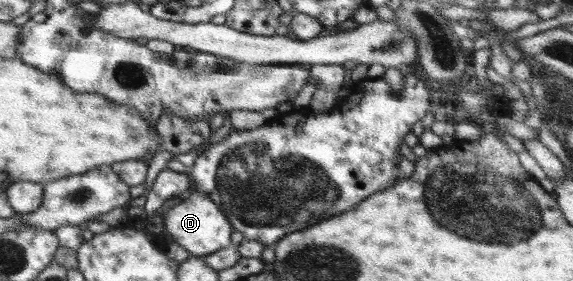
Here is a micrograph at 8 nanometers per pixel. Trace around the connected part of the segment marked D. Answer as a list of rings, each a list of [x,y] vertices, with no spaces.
[[[192,191],[191,196],[182,203],[164,212],[164,226],[171,239],[192,255],[204,257],[226,249],[231,244],[230,235],[234,231],[231,221],[211,196]]]

